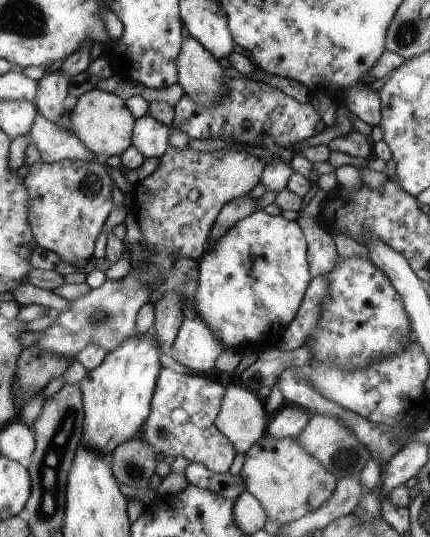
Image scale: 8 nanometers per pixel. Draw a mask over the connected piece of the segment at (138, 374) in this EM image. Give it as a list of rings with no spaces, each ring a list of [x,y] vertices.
[[[150,330],[126,338],[118,348],[107,352],[100,365],[86,371],[78,383],[83,408],[80,446],[98,454],[110,454],[122,442],[139,436],[151,413],[151,398],[161,368],[160,352],[156,335]]]

